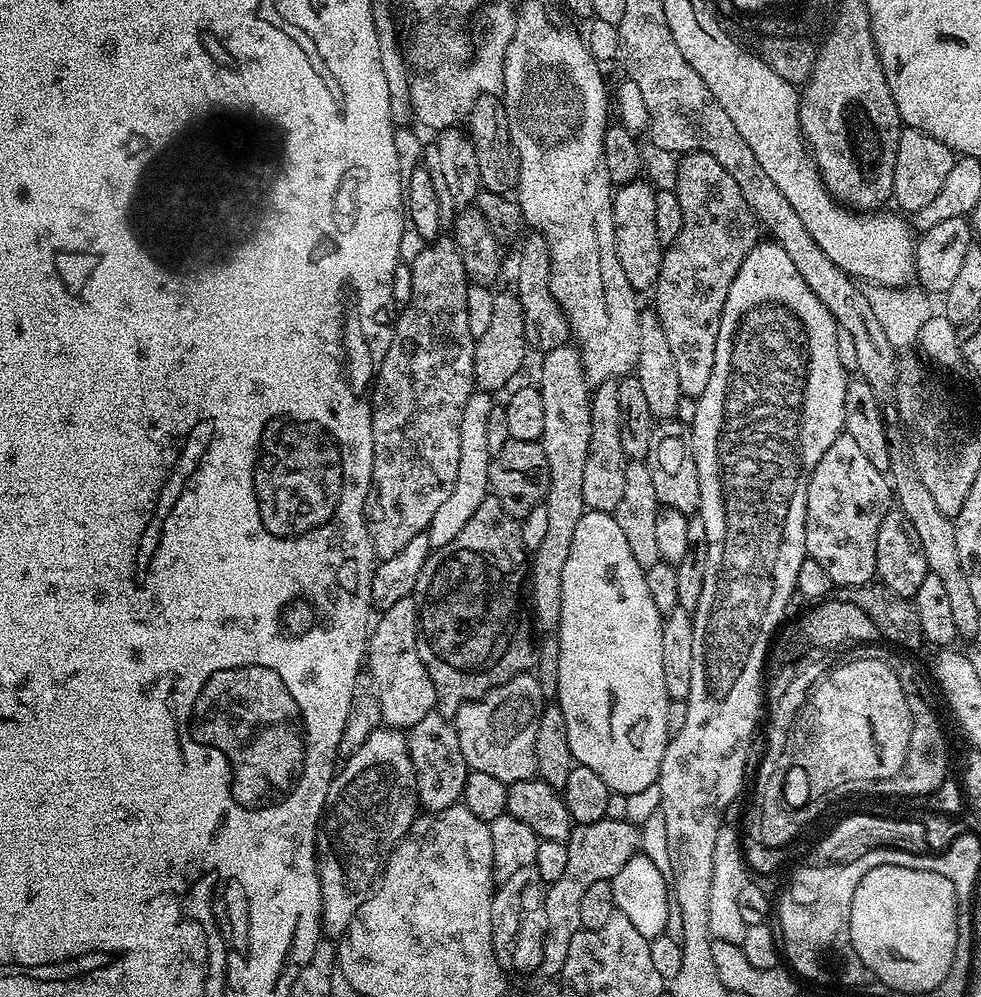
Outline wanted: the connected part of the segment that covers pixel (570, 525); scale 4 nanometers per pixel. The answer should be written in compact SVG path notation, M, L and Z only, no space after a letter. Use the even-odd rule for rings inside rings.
M565 346L555 348L554 350L543 353L541 360L544 361L540 364L540 381L538 381L538 387L542 394L542 410L546 410L546 418L542 425L542 434L540 435L539 443L544 446L546 462L550 462L550 486L548 487L548 493L542 505L546 510L546 535L542 543L539 544L538 550L531 553L530 556L530 588L532 584L532 608L530 604L530 616L534 621L534 628L537 633L552 634L559 629L562 614L562 569L566 566L566 558L570 558L570 545L574 543L574 530L577 528L578 522L583 518L586 511L584 499L582 498L582 474L586 471L586 454L588 453L588 443L590 442L590 406L592 405L592 398L590 395L590 385L584 373L584 367L582 366L582 358L575 347Z

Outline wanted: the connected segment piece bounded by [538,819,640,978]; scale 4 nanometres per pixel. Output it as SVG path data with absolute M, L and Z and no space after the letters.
M602 819L593 824L577 824L566 843L566 870L562 878L558 878L558 882L547 885L544 894L548 937L544 939L542 962L538 969L539 975L544 978L559 977L566 962L566 953L570 951L570 938L574 938L574 934L581 929L578 902L582 902L582 897L593 882L612 881L614 874L618 874L618 870L622 870L622 866L626 866L626 862L637 855L640 848L640 828L628 820Z

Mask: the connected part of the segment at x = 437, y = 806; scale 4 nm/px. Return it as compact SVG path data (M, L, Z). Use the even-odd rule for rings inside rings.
M432 711L414 727L407 729L406 739L410 762L416 775L416 799L425 813L441 812L461 803L461 792L469 774L466 758L462 758L462 746L458 746L455 723L449 717Z

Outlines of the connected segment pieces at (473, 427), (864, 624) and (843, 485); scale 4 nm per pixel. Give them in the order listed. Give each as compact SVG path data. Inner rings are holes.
M474 390L466 402L466 410L462 410L462 426L460 427L460 444L458 446L458 478L454 481L454 490L450 490L450 498L446 498L446 502L442 502L441 508L434 513L434 518L430 518L430 526L426 533L433 549L454 542L454 538L458 538L458 534L462 534L466 522L470 522L470 517L477 512L478 506L482 506L482 502L489 499L488 479L490 478L492 455L489 451L486 433L493 405L493 393Z
M825 598L805 608L808 609L797 620L789 619L775 633L770 644L770 664L771 667L773 664L773 669L779 670L790 666L795 660L809 656L817 650L840 650L845 646L870 645L877 639L874 623L854 602Z
M847 434L834 438L830 450L822 454L822 462L814 466L814 474L810 474L806 490L807 559L818 562L818 566L830 574L833 585L858 586L871 581L876 576L878 526L882 526L882 518L886 518L893 504L894 493L889 477L866 459L865 452L855 444L854 438Z

